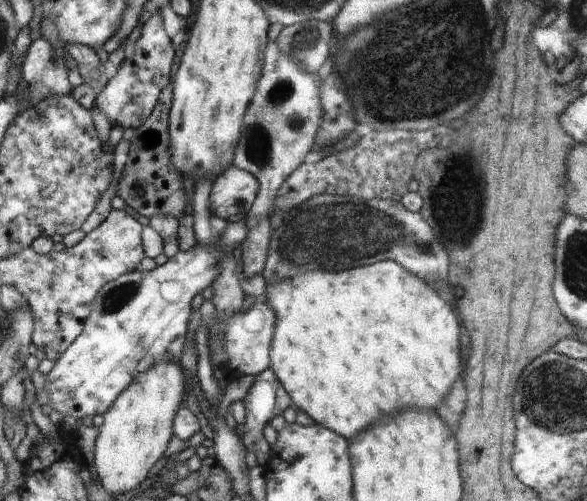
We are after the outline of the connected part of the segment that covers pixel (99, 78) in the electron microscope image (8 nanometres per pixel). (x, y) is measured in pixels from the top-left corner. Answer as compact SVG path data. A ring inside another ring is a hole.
M78 43L68 46L69 55L78 63L79 71L86 84L92 86L98 95L108 86L108 71L100 55L92 47Z

